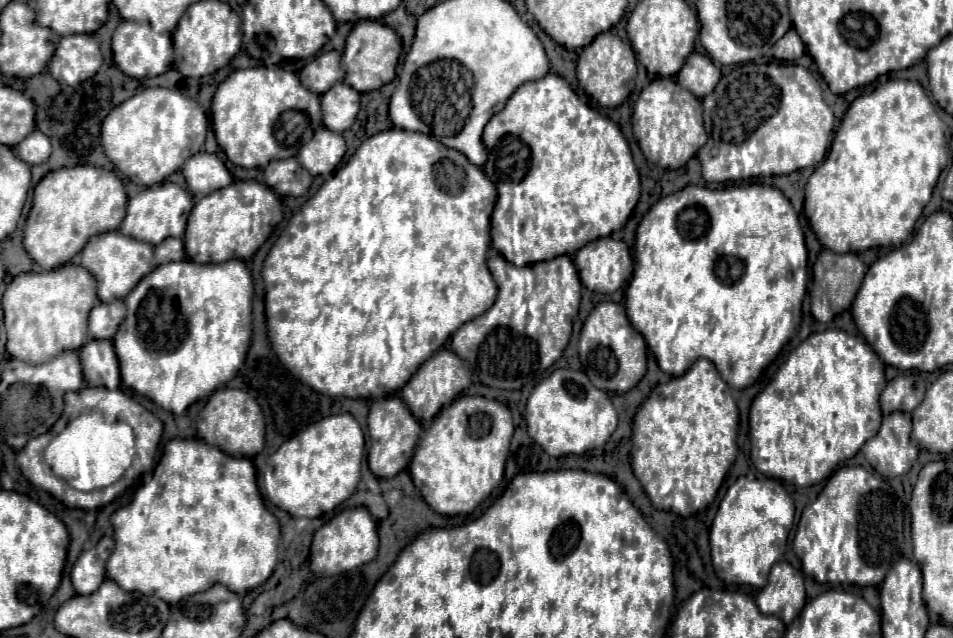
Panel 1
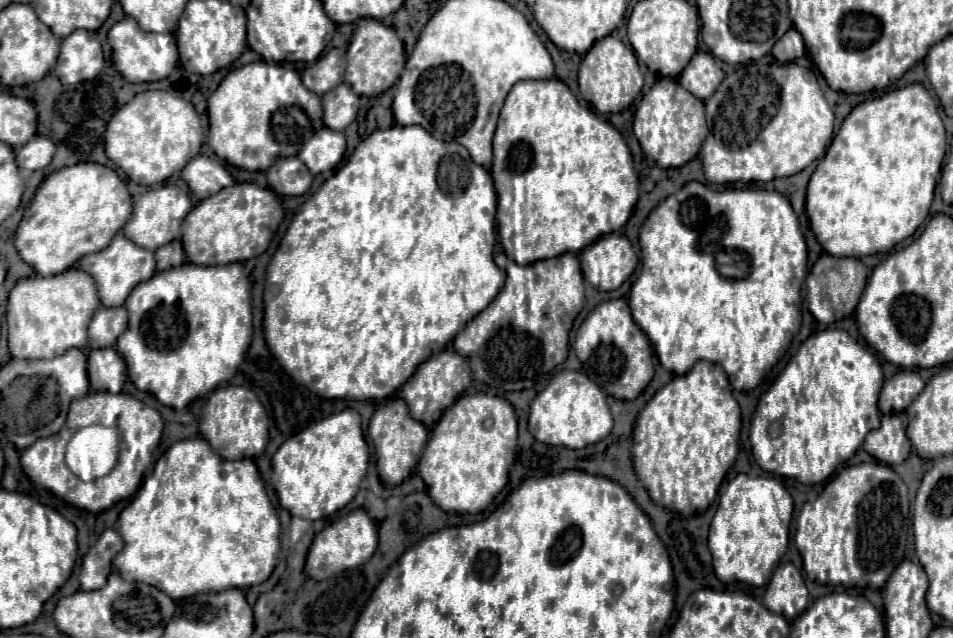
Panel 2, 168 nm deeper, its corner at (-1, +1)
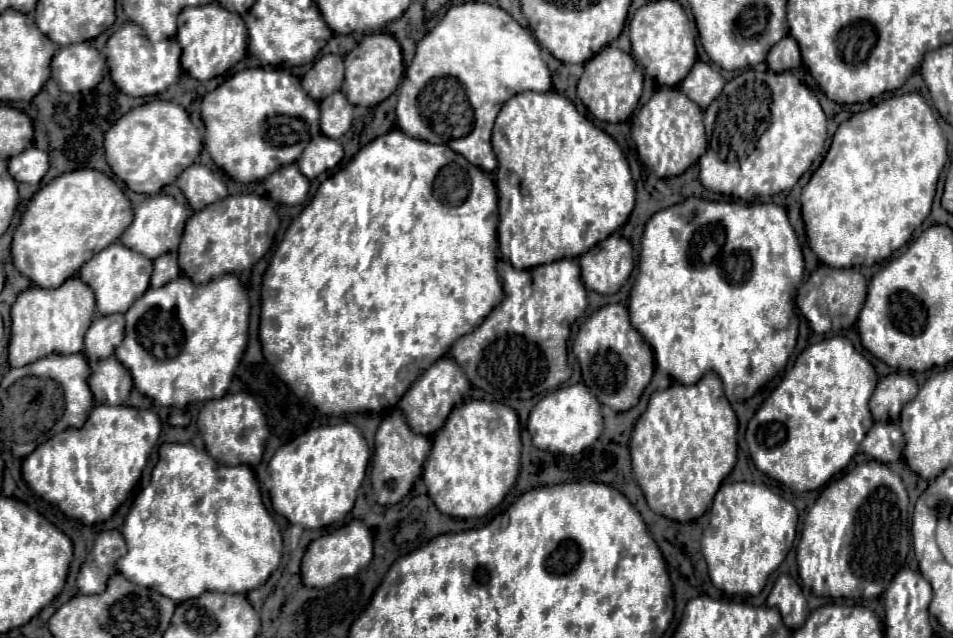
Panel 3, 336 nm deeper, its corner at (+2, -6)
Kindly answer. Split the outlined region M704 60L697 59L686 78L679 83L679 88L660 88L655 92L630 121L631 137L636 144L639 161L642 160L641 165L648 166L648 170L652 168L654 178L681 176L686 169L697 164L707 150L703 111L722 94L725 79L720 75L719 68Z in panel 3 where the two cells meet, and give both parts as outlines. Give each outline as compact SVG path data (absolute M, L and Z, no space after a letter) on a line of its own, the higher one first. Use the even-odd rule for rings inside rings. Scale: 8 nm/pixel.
M698 58L694 67L686 75L686 78L679 83L679 90L700 106L701 111L706 111L711 102L718 99L725 89L725 79L720 75L719 68L714 67L711 62Z
M660 88L639 107L630 121L631 137L636 144L643 167L652 168L654 178L681 176L686 169L697 164L707 150L707 134L704 127L703 111L691 102L679 88Z

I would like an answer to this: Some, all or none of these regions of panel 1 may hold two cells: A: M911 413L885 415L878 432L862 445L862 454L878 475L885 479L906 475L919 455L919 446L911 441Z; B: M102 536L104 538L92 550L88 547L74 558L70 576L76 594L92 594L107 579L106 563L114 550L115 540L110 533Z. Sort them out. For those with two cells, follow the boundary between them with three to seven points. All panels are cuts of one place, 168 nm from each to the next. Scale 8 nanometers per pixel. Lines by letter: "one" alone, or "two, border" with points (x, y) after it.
A: one
B: one

